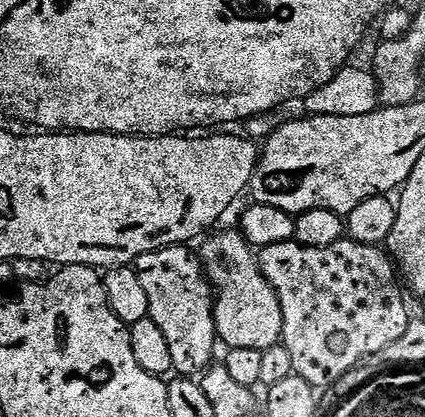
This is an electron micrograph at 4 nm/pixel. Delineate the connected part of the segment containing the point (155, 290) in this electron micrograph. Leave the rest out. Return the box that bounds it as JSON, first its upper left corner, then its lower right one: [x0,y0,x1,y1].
[133,245,217,376]

